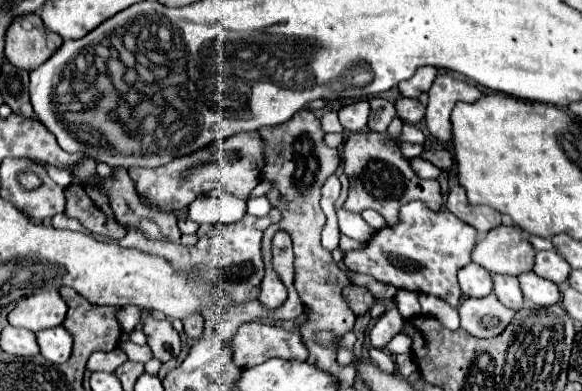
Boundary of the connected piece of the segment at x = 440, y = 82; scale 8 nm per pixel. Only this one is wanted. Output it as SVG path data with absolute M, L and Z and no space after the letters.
M439 73L429 89L429 103L427 103L427 127L431 131L431 135L441 141L447 143L451 139L451 111L455 107L457 101L467 101L473 103L481 97L479 87L453 79L447 73Z

